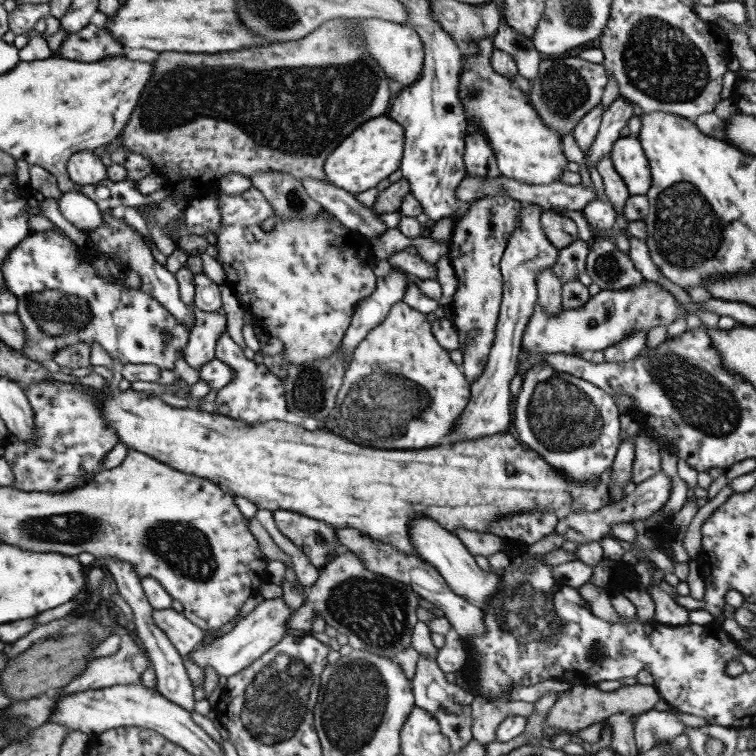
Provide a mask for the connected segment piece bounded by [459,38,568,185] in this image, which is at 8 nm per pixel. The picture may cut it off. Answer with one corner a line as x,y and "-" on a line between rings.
482,38
478,53
471,59
462,60
459,100
463,105
467,122
474,123
487,139
502,176
529,185
545,185
558,181
562,172
568,168
568,160
563,154
563,148
560,147
562,140
553,132
554,130
550,130
542,123
534,108
529,104
529,99
518,86
514,86
511,80
493,70
490,62
494,48
492,39
494,38

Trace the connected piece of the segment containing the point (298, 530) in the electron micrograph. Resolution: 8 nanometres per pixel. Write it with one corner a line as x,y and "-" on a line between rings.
273,510
276,527
288,537
310,559
310,563
320,569
326,566
326,556
332,552
344,552
336,538
335,529
315,518
291,510

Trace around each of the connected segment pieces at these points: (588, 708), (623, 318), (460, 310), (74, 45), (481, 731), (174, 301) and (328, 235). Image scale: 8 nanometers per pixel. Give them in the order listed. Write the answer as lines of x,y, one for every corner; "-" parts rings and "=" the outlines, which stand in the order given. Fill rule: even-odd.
640,683
634,686
623,685
616,692
601,692
596,687
573,686
568,692
562,692
555,704
550,707
546,713
546,725
562,730
562,733
576,734
592,724
602,723
602,720
621,711
642,714
644,711
653,709
660,700
658,687
654,685
=
640,281
638,285
634,285
628,289
622,288
618,290
601,290
598,292
596,295
590,297
590,300
586,304
584,304
583,307
577,308
577,309
570,309
566,310
564,308
560,309
560,313
558,315
552,315
552,313
546,313
540,305
538,305
538,302
536,305
534,305
534,313
532,313
532,317
530,317
530,320
528,321
528,324
526,325
526,330
523,332
523,338
522,338
522,350
526,350
528,354
535,355
535,354
568,354
568,355
576,355
579,356
580,352
584,351
592,351
598,352
598,351
604,351
608,346
614,346
618,344
618,342
622,342
624,338
630,337
630,334
634,334
634,332
646,332
648,333
649,330
652,330
652,328
656,328
656,326
668,326
669,324
672,324
672,322
676,322
680,316
684,316
684,318
687,318
687,315
689,313
694,313
695,312
688,312
688,309
680,303
680,301
676,301
676,297
670,293
670,291
665,290
664,287
661,285
658,285
658,283
655,283
653,281
=
484,194
471,205
468,214
454,224
447,257
458,279
451,305
455,314
453,323
461,343
458,350
463,355
460,368
473,383
482,374
494,342
503,294
501,258
517,219
520,219
522,203
510,194
=
89,23
78,32
68,33
56,55
52,56
76,62
98,62
104,58
124,56
124,48
108,30
=
476,695
474,703
471,705
472,707
472,736
476,739
480,744
484,746
484,755
485,748
487,744
490,744
493,740
496,740
496,729
498,729
498,725
508,717
508,715
520,715
520,716
530,716
536,707
532,702
512,702
512,701
503,701
501,698
495,700
489,700
488,698
483,698
482,696
=
106,210
103,212
102,226
98,226
94,230
90,229
88,236
90,240
96,243
100,251
105,252
107,256
112,253
118,253
120,261
122,259
126,261
128,270
132,269
138,273
141,280
144,280
144,294
150,295
160,302
178,322
182,322
188,328
188,332
190,332
190,328
194,328
195,315
192,313
192,309
180,299
180,290
178,289
178,281
176,281
175,275
166,270
165,265
156,261
154,256
152,256
152,252
150,252
148,244
146,244
146,240
140,233
134,232
128,224
124,223
124,218
118,219
116,214
112,215
=
250,187
250,189
242,191
242,193
238,193
238,195
228,195
218,192
216,198
221,217
218,234
212,238
214,245
218,248
216,258
218,258
217,261
223,266
227,284
239,292
246,310
252,315
252,322
258,325
263,332
270,332
270,336
275,336
284,344
281,356
286,359
288,364
294,364
294,366
308,365
311,361
329,358
340,348
341,340
344,338
346,329
348,329
352,322
352,315
355,313
355,308
359,302
364,298
368,298
368,295
376,290
377,276
373,270
376,262
369,248
369,238
358,231
350,230
350,228
340,223
328,211
315,216
315,218
311,218
311,220
305,220
305,222
301,222
301,220
281,220
281,222
276,223
276,219
273,219
275,216
274,208
256,187

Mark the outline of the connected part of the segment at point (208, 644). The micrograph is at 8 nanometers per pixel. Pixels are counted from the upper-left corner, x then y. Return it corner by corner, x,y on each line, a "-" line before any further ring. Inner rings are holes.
283,598
264,600
254,611
242,618
228,634
210,637
196,647
188,656
192,656
194,664
200,668
212,668
218,676
230,678
240,670
248,668
252,662
276,646
287,635
287,620
291,609
284,604

